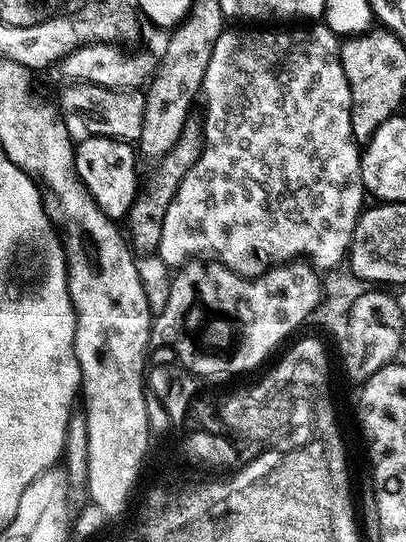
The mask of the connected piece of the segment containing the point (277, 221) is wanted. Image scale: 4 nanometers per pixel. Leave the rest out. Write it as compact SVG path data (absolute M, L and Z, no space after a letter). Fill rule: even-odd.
M233 26L227 27L216 38L216 46L212 46L212 59L208 61L208 70L204 70L204 82L200 93L200 104L206 107L206 117L202 120L201 139L204 147L199 151L196 162L184 174L180 186L176 190L174 200L168 206L168 214L164 214L164 230L160 230L160 246L156 253L171 270L177 270L183 265L190 263L195 258L209 258L211 261L223 264L230 268L238 276L253 278L263 276L269 268L277 268L284 264L297 261L301 258L309 262L315 269L329 270L341 265L347 259L350 239L354 233L354 227L358 216L364 207L364 189L361 180L361 155L360 145L352 134L352 118L350 113L354 103L349 93L348 80L345 78L344 66L342 65L342 44L338 33L330 28L318 30L316 40L324 44L324 68L314 68L314 82L310 86L310 94L294 94L294 110L298 114L298 124L290 128L280 128L278 124L268 126L268 46L266 36L258 36L258 26Z

